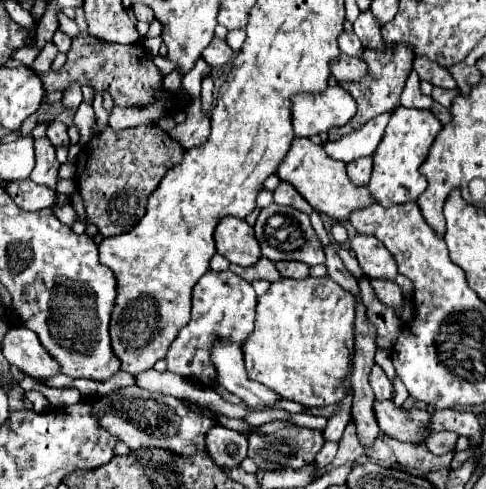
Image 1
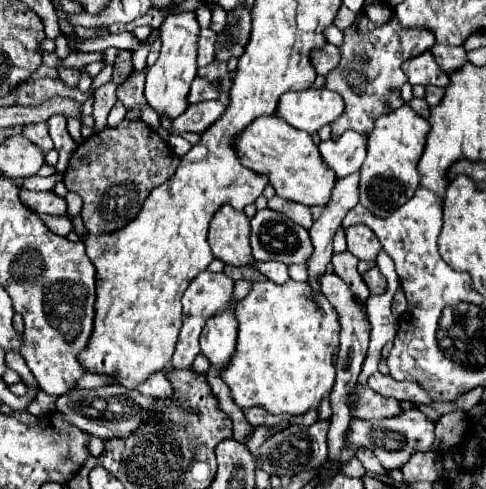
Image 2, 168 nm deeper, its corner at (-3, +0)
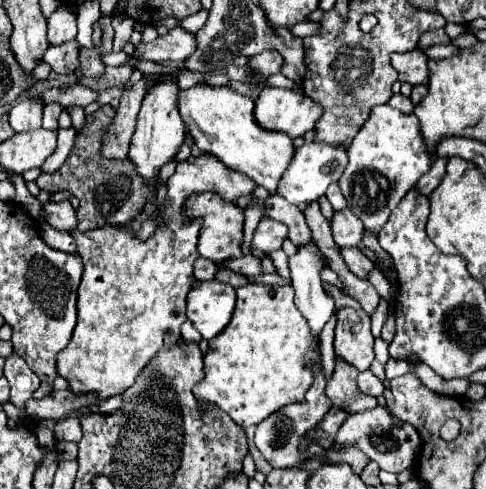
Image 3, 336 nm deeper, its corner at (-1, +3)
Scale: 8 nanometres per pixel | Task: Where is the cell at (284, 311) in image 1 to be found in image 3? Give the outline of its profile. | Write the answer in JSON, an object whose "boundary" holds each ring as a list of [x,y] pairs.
{"boundary":[[[247,284],[237,288],[237,306],[229,326],[209,342],[209,352],[205,354],[205,378],[193,388],[193,392],[201,402],[213,402],[241,428],[247,428],[259,424],[283,406],[303,402],[315,380],[315,362],[321,362],[319,338],[311,332],[307,320],[293,304],[293,286]]]}

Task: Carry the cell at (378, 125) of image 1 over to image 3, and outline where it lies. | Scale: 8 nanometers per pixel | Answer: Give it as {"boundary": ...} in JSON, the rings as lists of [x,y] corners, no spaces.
{"boundary":[[[323,142],[303,144],[301,148],[295,150],[293,164],[289,164],[289,172],[285,172],[285,178],[281,180],[281,190],[277,194],[289,200],[291,204],[319,200],[333,182],[339,182],[345,166],[347,166],[347,148],[345,146],[331,146]]]}

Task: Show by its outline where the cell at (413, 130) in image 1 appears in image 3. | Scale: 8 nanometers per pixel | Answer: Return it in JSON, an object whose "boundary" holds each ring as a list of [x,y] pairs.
{"boundary":[[[387,104],[375,106],[369,120],[363,124],[347,150],[349,164],[339,180],[341,192],[345,194],[349,210],[363,220],[365,230],[379,234],[393,208],[431,166],[425,142],[419,132],[417,116],[401,114]]]}

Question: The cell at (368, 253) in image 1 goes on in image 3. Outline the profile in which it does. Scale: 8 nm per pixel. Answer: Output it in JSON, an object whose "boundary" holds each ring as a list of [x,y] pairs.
{"boundary":[[[351,210],[335,212],[333,222],[331,222],[331,230],[333,230],[333,238],[335,238],[339,248],[361,246],[361,238],[365,234],[363,222]]]}

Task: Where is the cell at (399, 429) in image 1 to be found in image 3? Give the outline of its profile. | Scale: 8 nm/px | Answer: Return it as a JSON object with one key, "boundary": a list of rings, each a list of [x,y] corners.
{"boundary":[[[337,360],[335,364],[335,372],[333,378],[327,382],[325,394],[335,406],[343,408],[345,412],[365,412],[377,406],[377,398],[367,396],[359,390],[355,368],[341,360]]]}

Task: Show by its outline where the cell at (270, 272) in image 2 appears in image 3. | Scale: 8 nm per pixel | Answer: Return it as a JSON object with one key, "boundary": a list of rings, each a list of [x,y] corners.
{"boundary":[[[245,254],[241,258],[235,258],[233,262],[223,262],[223,266],[231,268],[233,272],[239,272],[243,276],[261,276],[263,274],[261,258],[253,256],[253,254]]]}

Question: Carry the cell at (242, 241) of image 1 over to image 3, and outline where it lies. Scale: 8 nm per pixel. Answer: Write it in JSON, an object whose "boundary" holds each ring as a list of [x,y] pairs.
{"boundary":[[[203,192],[203,194],[193,194],[187,204],[187,216],[189,218],[203,218],[203,226],[199,232],[199,254],[203,258],[213,260],[215,264],[223,264],[225,260],[231,258],[241,258],[241,242],[243,242],[243,210],[233,204],[225,202],[219,194],[215,192]]]}

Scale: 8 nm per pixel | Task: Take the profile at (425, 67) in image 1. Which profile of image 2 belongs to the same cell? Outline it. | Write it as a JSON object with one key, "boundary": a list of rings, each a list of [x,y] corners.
{"boundary":[[[429,51],[407,59],[403,63],[403,71],[411,85],[437,85],[437,87],[449,85],[447,73],[443,73],[443,69],[439,69],[439,65],[435,63],[435,59]]]}

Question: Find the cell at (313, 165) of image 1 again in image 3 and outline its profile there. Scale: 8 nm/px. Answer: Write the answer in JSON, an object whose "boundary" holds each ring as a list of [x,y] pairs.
{"boundary":[[[193,86],[181,92],[179,112],[185,122],[185,132],[191,134],[201,152],[215,154],[227,168],[247,174],[255,184],[277,194],[277,186],[289,168],[295,144],[285,132],[265,130],[255,120],[255,100],[251,96],[241,96],[229,86]]]}

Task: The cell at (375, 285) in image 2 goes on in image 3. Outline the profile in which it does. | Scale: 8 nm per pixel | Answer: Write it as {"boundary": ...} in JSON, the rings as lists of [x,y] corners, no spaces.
{"boundary":[[[341,250],[341,252],[343,252],[343,258],[345,258],[349,270],[351,270],[353,274],[357,274],[359,278],[367,280],[367,278],[369,278],[369,272],[375,268],[375,266],[371,264],[371,260],[369,260],[361,250]]]}

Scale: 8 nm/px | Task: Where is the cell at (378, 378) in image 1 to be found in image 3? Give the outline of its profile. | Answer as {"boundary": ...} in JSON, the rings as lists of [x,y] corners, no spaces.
{"boundary":[[[371,370],[359,372],[359,376],[357,376],[357,384],[359,384],[359,388],[361,388],[365,394],[371,394],[371,396],[381,396],[383,390],[385,390],[383,382],[381,382]]]}

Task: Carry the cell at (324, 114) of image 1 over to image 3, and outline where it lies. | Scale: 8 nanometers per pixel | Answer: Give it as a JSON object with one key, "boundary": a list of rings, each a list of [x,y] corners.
{"boundary":[[[267,86],[257,96],[257,122],[267,130],[287,132],[291,138],[309,132],[323,114],[323,106],[303,92]]]}

